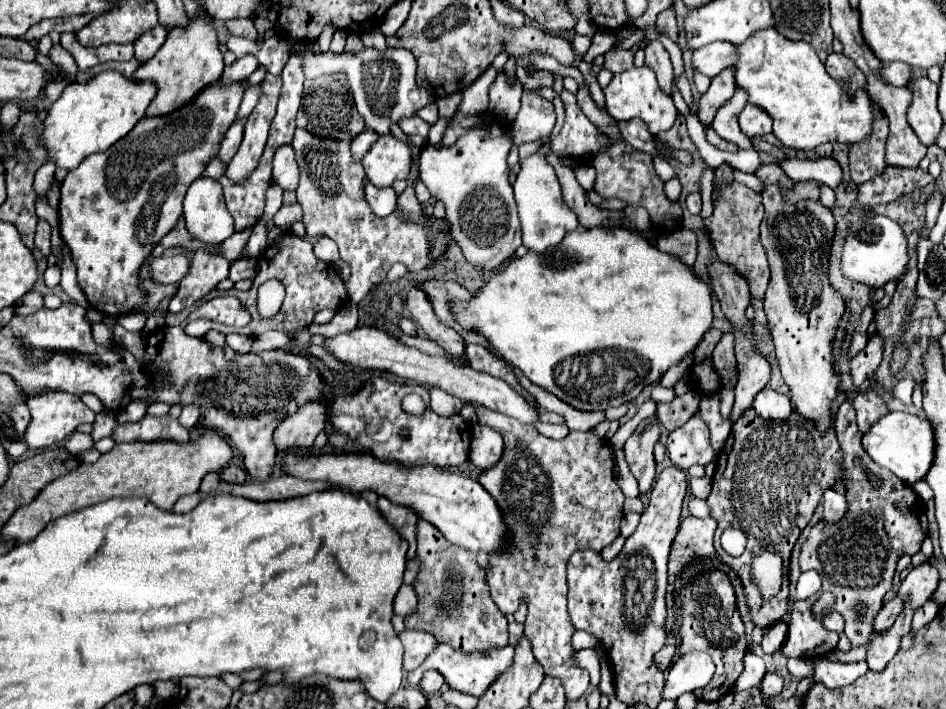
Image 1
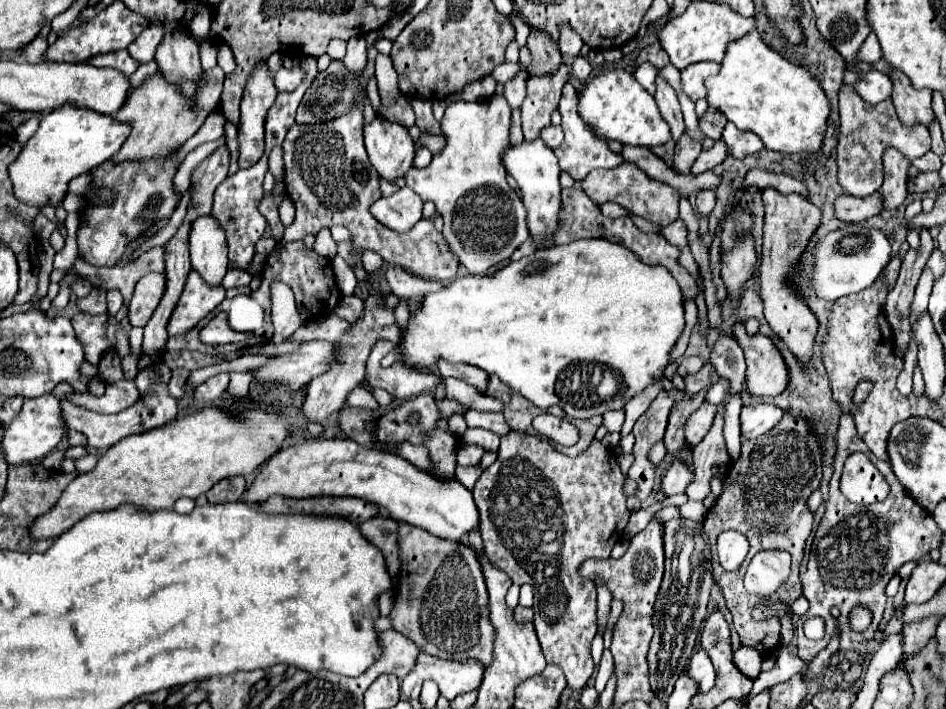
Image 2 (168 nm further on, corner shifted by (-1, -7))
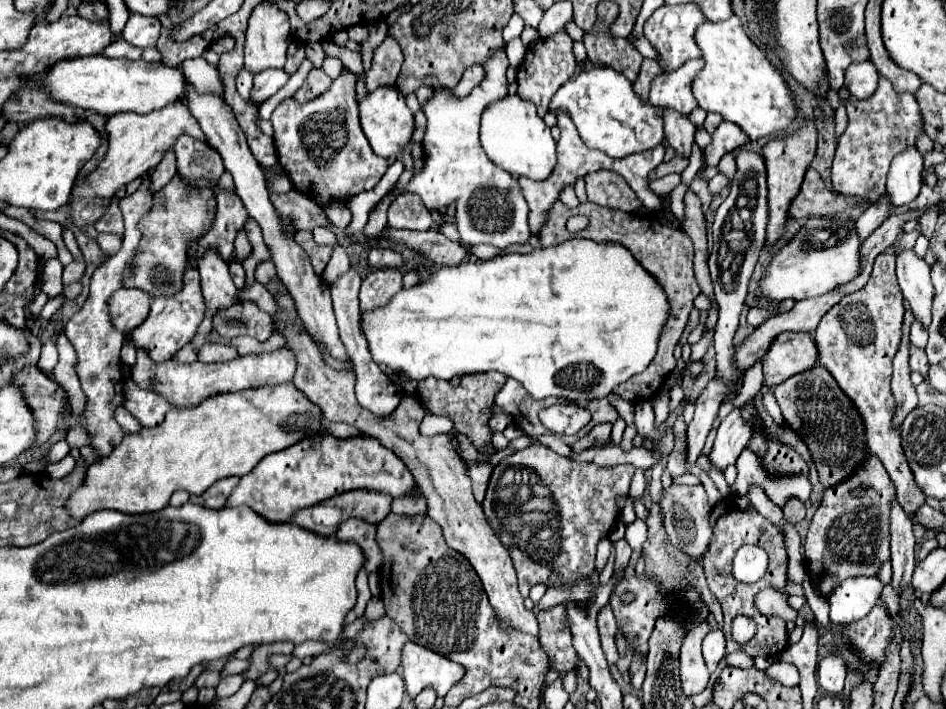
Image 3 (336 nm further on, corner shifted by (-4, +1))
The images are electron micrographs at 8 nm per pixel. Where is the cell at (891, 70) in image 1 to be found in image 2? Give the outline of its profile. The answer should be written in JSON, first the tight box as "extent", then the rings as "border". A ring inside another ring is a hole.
{"extent":[854,69,892,105],"border":[[[872,69],[872,71],[864,73],[864,75],[860,75],[860,79],[854,83],[854,91],[864,101],[868,101],[870,105],[876,105],[876,103],[890,97],[892,81],[890,81],[890,77],[886,73]]]}

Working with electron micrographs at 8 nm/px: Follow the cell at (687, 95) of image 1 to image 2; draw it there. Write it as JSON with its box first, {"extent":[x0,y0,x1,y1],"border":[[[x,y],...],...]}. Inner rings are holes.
{"extent":[636,43,670,69],"border":[[[654,43],[654,45],[650,45],[650,47],[644,47],[644,49],[638,53],[638,57],[636,57],[636,67],[638,67],[642,61],[652,63],[656,69],[664,67],[666,63],[670,63],[670,59],[668,59],[666,53],[658,47],[658,43]]]}

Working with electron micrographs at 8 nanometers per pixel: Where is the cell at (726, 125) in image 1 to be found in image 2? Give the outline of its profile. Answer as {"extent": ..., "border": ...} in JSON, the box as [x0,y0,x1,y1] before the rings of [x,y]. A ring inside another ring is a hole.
{"extent":[690,141,726,175],"border":[[[716,141],[712,149],[702,151],[702,155],[696,159],[696,163],[690,169],[690,175],[700,175],[706,173],[710,169],[714,169],[716,165],[720,165],[726,159],[726,147],[722,141]]]}

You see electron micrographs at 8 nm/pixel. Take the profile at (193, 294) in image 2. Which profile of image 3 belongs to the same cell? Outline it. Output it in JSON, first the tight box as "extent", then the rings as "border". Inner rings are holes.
{"extent":[129,267,207,363],"border":[[[189,267],[185,271],[181,291],[177,291],[173,295],[155,297],[151,303],[149,317],[137,329],[133,329],[129,335],[135,343],[135,347],[143,347],[153,361],[161,363],[161,361],[167,361],[169,357],[173,357],[183,345],[187,345],[193,339],[197,327],[201,325],[201,321],[205,317],[205,311],[207,311],[207,303],[205,303],[201,283],[199,283],[199,271],[195,267]]]}

